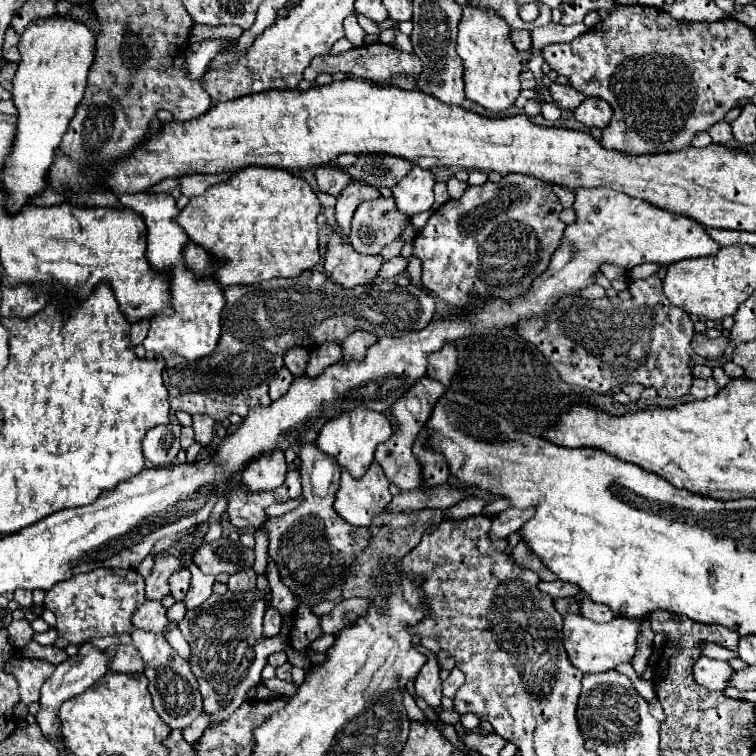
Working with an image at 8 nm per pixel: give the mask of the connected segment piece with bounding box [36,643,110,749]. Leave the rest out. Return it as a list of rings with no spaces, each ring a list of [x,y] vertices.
[[[84,643],[78,653],[74,657],[68,657],[64,663],[60,663],[56,667],[56,671],[52,673],[52,677],[44,683],[42,687],[42,693],[40,693],[40,711],[36,713],[36,721],[42,729],[42,733],[48,737],[48,741],[52,745],[56,745],[58,749],[64,749],[64,743],[62,743],[62,737],[60,737],[60,721],[56,719],[56,713],[60,709],[60,705],[76,695],[80,695],[84,689],[88,689],[92,683],[96,683],[100,677],[104,677],[108,673],[108,663],[110,663],[110,657],[94,647],[92,643]]]

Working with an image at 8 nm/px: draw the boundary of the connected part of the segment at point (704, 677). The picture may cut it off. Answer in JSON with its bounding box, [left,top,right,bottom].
[694,657,732,691]

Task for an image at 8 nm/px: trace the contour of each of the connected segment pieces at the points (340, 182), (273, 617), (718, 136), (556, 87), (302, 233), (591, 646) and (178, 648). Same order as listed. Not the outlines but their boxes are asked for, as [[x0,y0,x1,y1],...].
[[314,169,350,197],[264,605,282,637],[708,121,732,143],[550,83,586,111],[176,167,320,287],[564,615,640,673],[166,628,190,659]]

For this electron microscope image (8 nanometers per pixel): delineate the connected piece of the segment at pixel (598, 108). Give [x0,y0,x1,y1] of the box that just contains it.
[574,99,612,129]

